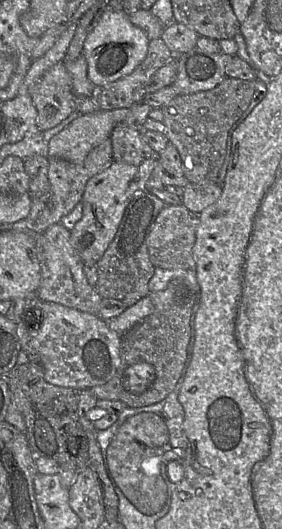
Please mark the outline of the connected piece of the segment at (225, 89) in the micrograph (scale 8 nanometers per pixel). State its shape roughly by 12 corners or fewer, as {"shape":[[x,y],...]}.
{"shape":[[251,81],[178,95],[164,135],[191,183],[217,182]]}

